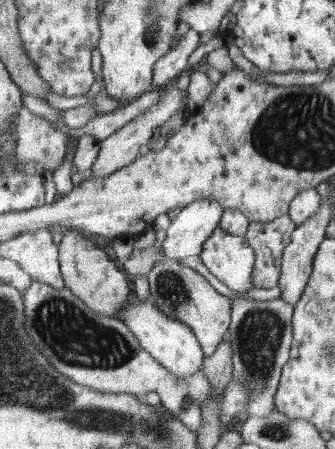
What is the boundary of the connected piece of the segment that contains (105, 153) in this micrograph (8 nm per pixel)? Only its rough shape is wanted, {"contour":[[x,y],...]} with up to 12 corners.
{"contour":[[166,86],[155,106],[100,142],[91,178],[129,166],[154,129],[183,111],[184,93]]}

